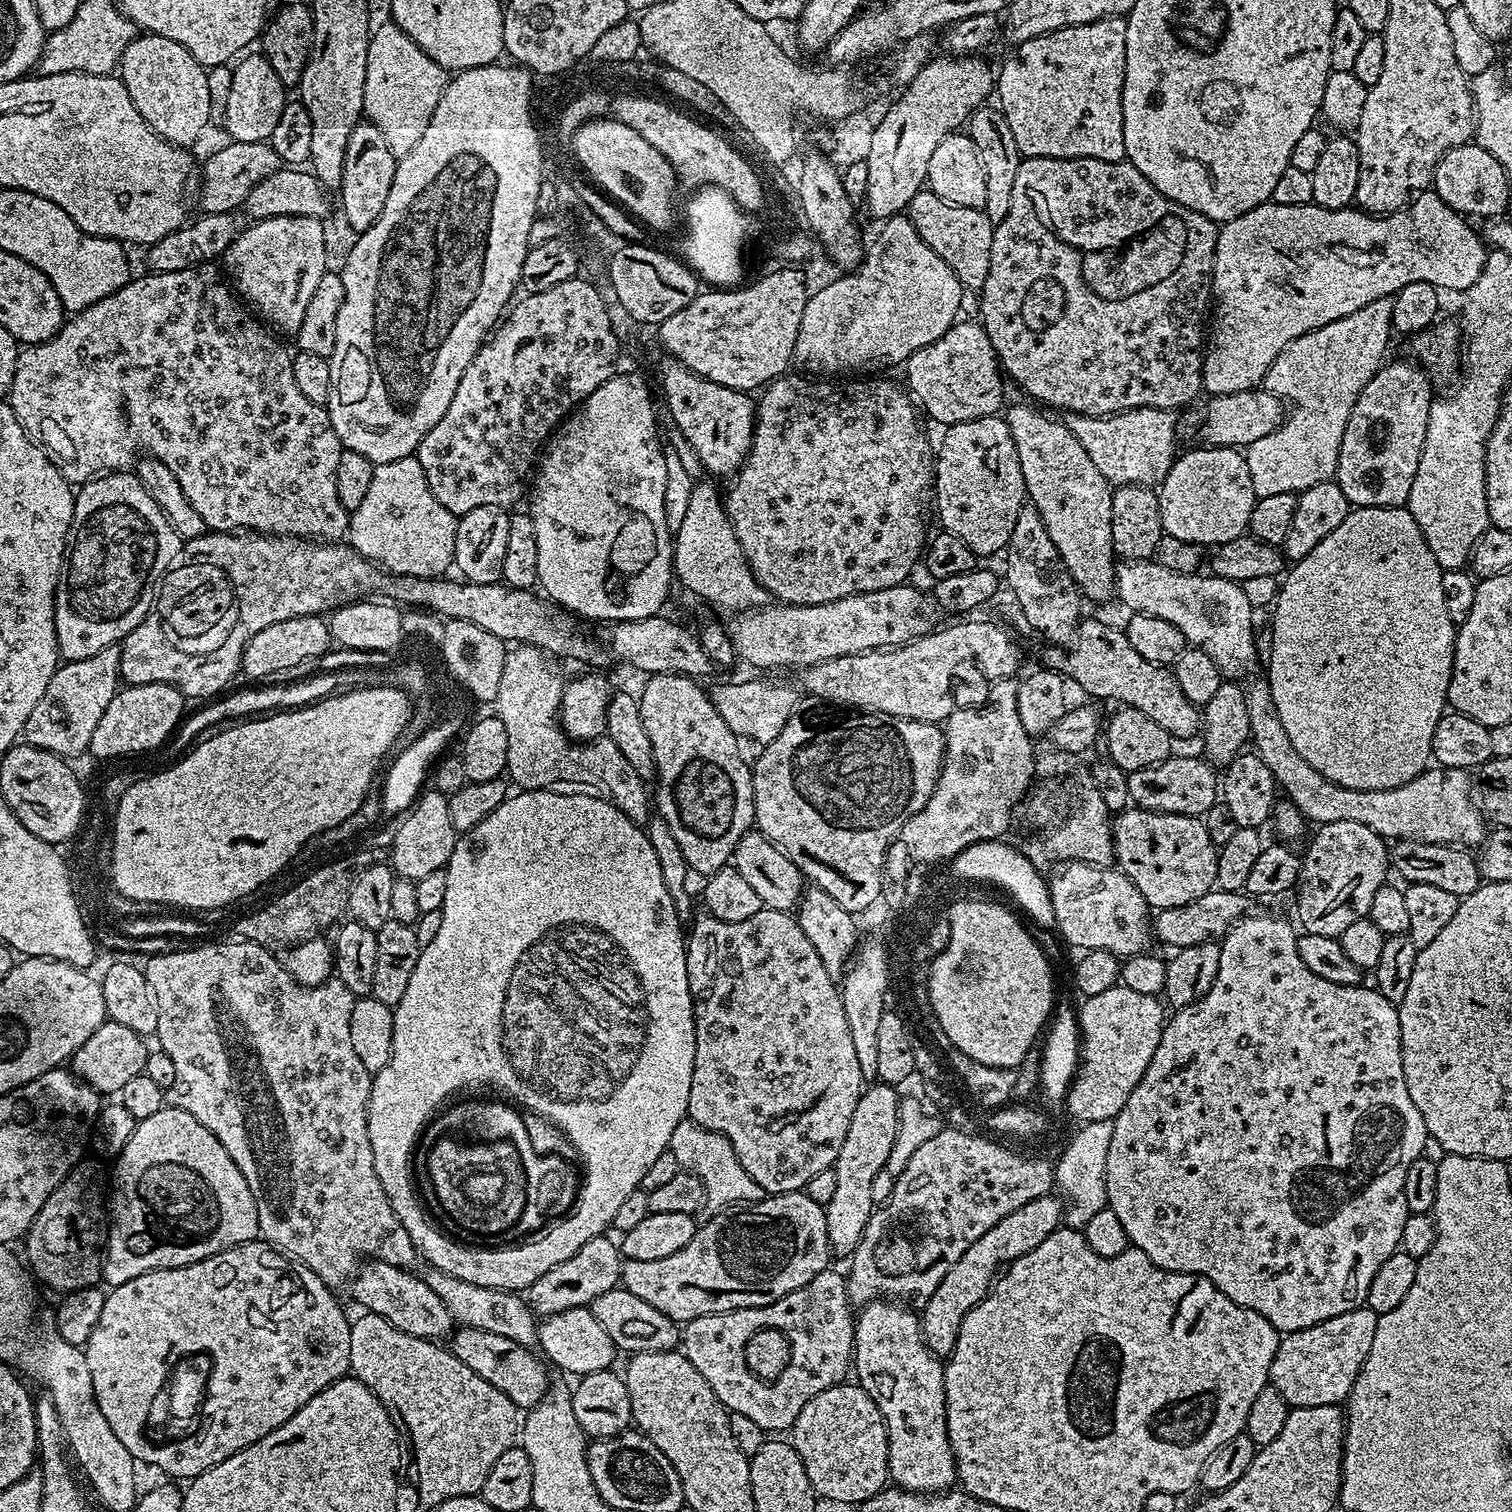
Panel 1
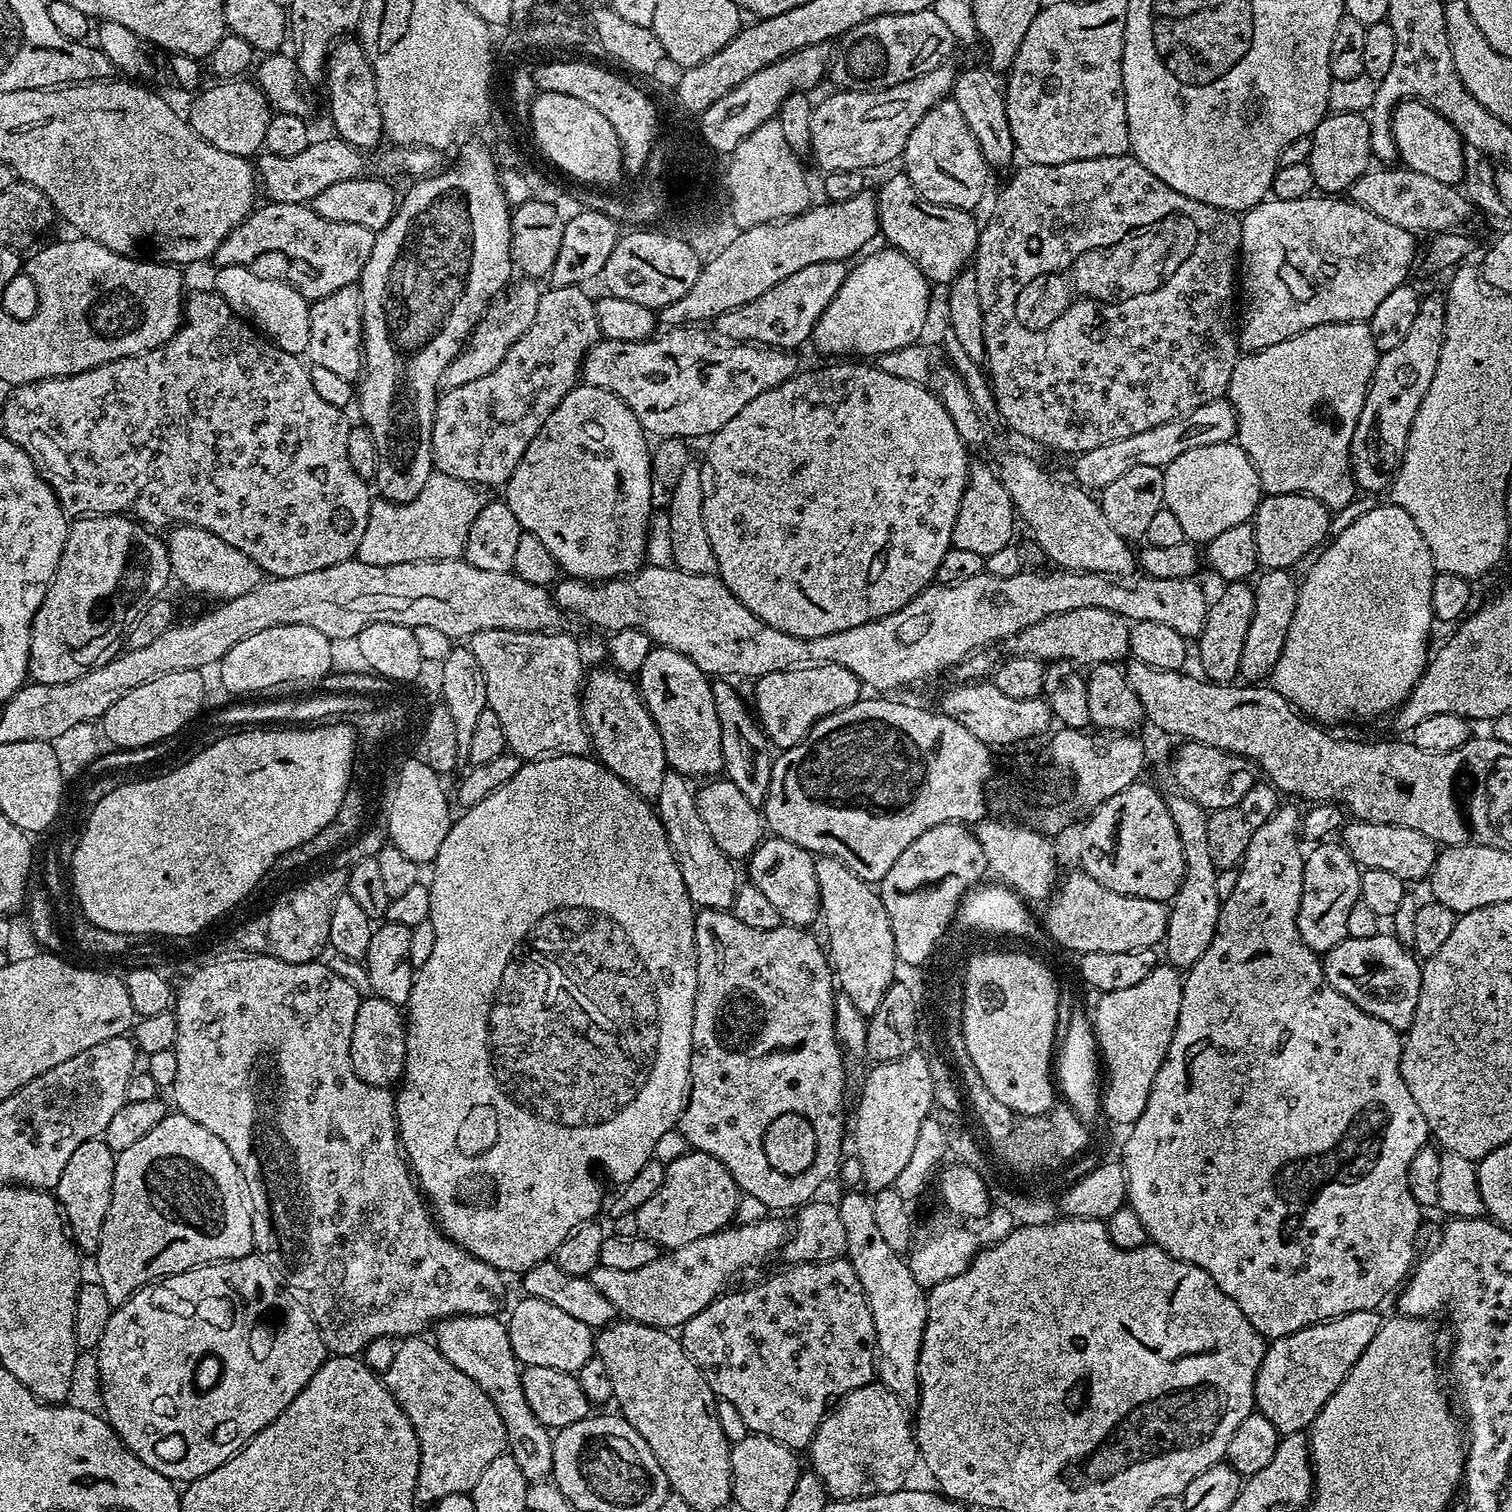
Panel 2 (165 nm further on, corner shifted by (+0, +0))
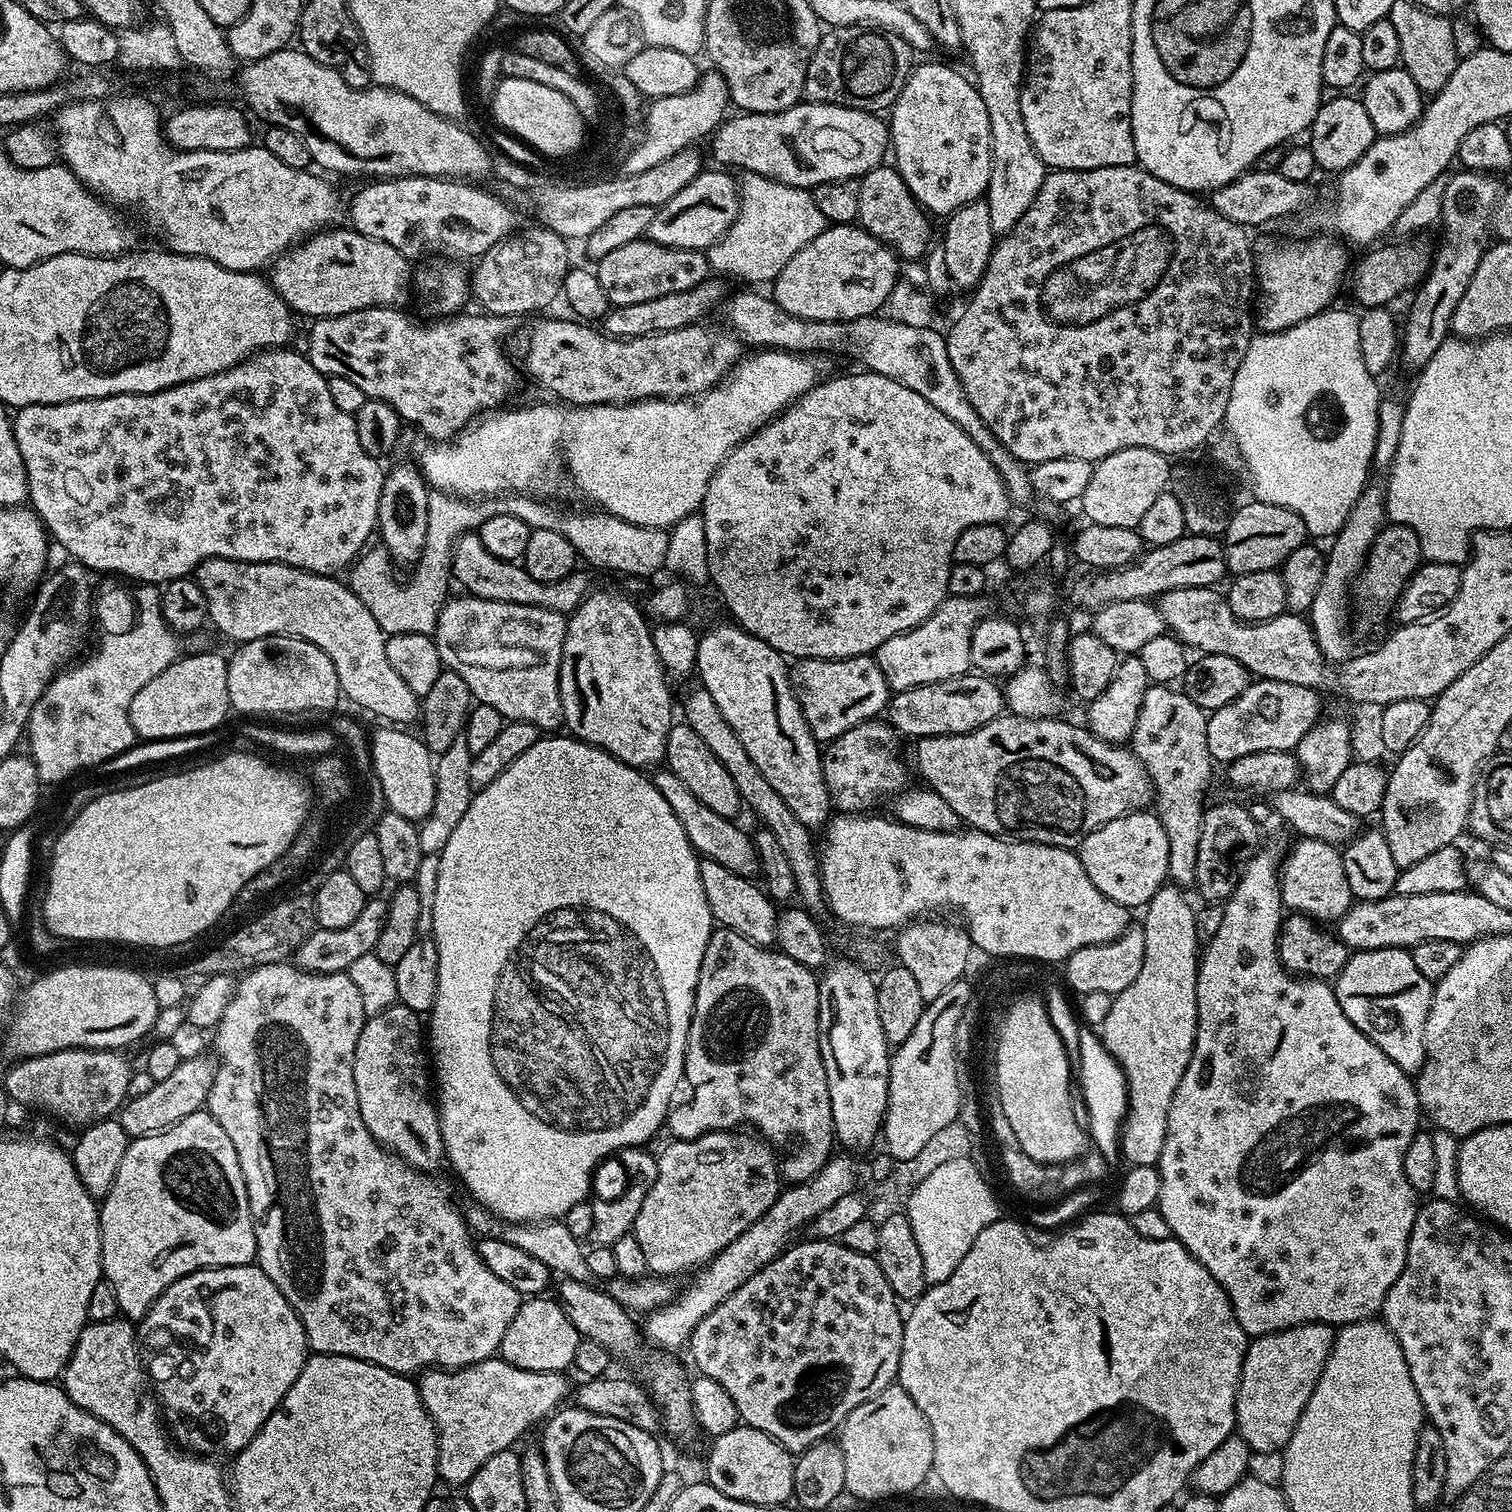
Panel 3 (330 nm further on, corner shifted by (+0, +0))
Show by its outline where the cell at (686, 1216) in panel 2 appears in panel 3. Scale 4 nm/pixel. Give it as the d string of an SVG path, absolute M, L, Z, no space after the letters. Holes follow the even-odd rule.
M748 1130L711 1132L693 1140L673 1139L656 1161L658 1178L654 1178L654 1186L650 1186L646 1198L642 1198L642 1210L638 1210L631 1230L631 1235L638 1238L649 1273L654 1276L676 1278L679 1272L707 1264L723 1248L730 1246L738 1234L758 1222L782 1191L776 1153L759 1135Z

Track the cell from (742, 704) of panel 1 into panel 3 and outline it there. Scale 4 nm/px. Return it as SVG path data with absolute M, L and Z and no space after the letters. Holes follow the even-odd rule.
M871 655L845 660L801 660L790 668L792 693L817 742L827 742L846 734L854 726L877 719L887 709L890 689L882 670Z

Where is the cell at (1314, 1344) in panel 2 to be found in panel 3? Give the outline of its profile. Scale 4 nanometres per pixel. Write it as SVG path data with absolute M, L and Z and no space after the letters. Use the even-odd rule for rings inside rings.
M1303 1324L1281 1332L1257 1336L1249 1343L1244 1355L1244 1365L1240 1371L1240 1385L1236 1391L1235 1431L1248 1443L1253 1453L1279 1453L1288 1445L1294 1434L1294 1426L1298 1426L1301 1410L1306 1406L1306 1402L1310 1402L1310 1394L1314 1394L1314 1386L1318 1386L1318 1378L1326 1366L1334 1341L1336 1341L1336 1332L1333 1325Z

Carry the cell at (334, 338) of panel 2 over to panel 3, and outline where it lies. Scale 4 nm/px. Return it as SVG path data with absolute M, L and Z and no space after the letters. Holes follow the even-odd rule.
M396 306L363 308L350 314L317 319L312 332L307 333L308 361L324 376L346 378L349 382L355 382L371 399L385 400L394 406L401 421L408 423L409 420L417 424L432 442L451 440L481 414L509 403L508 392L515 390L521 373L515 363L508 364L509 353L505 341L517 331L517 317L457 314L451 318L436 318L428 322L432 324L424 325L415 324L398 309Z

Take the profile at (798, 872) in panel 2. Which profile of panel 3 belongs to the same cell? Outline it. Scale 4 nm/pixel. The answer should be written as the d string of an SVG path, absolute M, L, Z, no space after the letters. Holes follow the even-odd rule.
M667 770L660 771L655 773L657 776L651 777L652 784L660 791L662 798L666 798L670 810L674 810L674 818L678 818L678 822L682 822L682 830L686 830L686 838L692 844L692 849L703 859L718 862L718 866L722 866L734 874L749 878L755 877L758 872L758 857L753 837L749 834L747 836L742 829L735 828L732 825L735 823L729 817L714 814L714 810L710 810L710 806L698 802L698 798L694 798L694 794L690 794L690 790L686 790L686 785L679 780L678 774Z

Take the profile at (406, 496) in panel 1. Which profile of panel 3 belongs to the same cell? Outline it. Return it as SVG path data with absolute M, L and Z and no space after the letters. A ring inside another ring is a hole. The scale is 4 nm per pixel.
M433 491L428 497L428 521L426 522L426 540L424 542L424 549L420 555L419 560L414 565L414 571L412 580L416 584L424 584L424 588L403 588L400 584L395 584L392 581L392 571L394 571L394 565L392 559L388 556L388 551L382 546L375 546L376 548L369 547L367 551L356 557L354 563L347 569L346 583L352 592L362 602L362 606L366 606L366 610L370 610L370 614L374 614L374 622L378 622L378 626L388 636L397 636L398 634L424 634L431 635L436 631L436 622L438 620L438 614L440 608L444 605L448 592L448 580L450 584L450 577L452 576L452 548L456 545L456 539L460 537L464 532L470 532L479 529L480 525L486 522L486 518L494 518L498 514L510 514L514 518L522 518L522 522L526 522L526 526L530 529L537 528L538 530L554 530L554 534L562 534L562 538L566 538L566 542L570 542L570 546L574 546L577 557L581 561L584 560L588 564L593 564L596 568L605 568L608 572L621 572L624 576L652 576L656 571L661 571L664 568L664 559L666 558L666 546L668 545L668 532L662 528L647 528L646 526L634 526L634 522L626 522L622 518L612 516L609 512L603 510L588 510L592 512L564 512L554 508L552 505L547 504L549 501L544 498L537 498L531 494L505 494L497 496L495 498L485 499L483 502L473 502L468 498L461 498L458 496L450 496L446 492Z

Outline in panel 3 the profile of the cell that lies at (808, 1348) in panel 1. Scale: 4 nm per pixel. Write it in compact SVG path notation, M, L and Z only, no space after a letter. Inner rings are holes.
M804 1238L801 1244L795 1244L785 1248L765 1268L755 1272L746 1282L742 1282L742 1286L738 1286L738 1290L734 1290L734 1294L730 1294L726 1302L710 1310L710 1314L706 1314L706 1318L702 1318L698 1326L694 1326L692 1336L686 1345L686 1352L692 1355L692 1360L696 1363L695 1371L699 1375L714 1378L714 1382L721 1384L730 1393L734 1406L738 1406L740 1419L747 1427L762 1430L767 1436L774 1438L781 1446L787 1448L789 1452L799 1454L812 1444L831 1437L844 1423L850 1410L854 1410L854 1406L862 1406L862 1402L874 1398L874 1394L886 1390L889 1384L897 1379L900 1371L905 1317L902 1312L900 1316L899 1306L901 1305L898 1303L894 1290L890 1288L886 1275L882 1274L875 1255L858 1254L858 1250L850 1250L843 1242L836 1240Z

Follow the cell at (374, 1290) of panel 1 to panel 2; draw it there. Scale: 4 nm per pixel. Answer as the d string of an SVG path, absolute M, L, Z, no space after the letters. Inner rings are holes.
M496 1314L448 1316L445 1320L437 1320L434 1325L434 1343L442 1358L450 1362L450 1366L458 1366L458 1370L462 1370L462 1374L473 1380L487 1394L490 1402L494 1402L494 1410L498 1410L506 1430L507 1455L518 1462L522 1474L526 1474L530 1482L544 1482L552 1475L553 1433L542 1422L538 1422L534 1410L530 1410L530 1402L526 1402L520 1377L522 1365L516 1359L514 1346L510 1346L507 1323L498 1317Z

